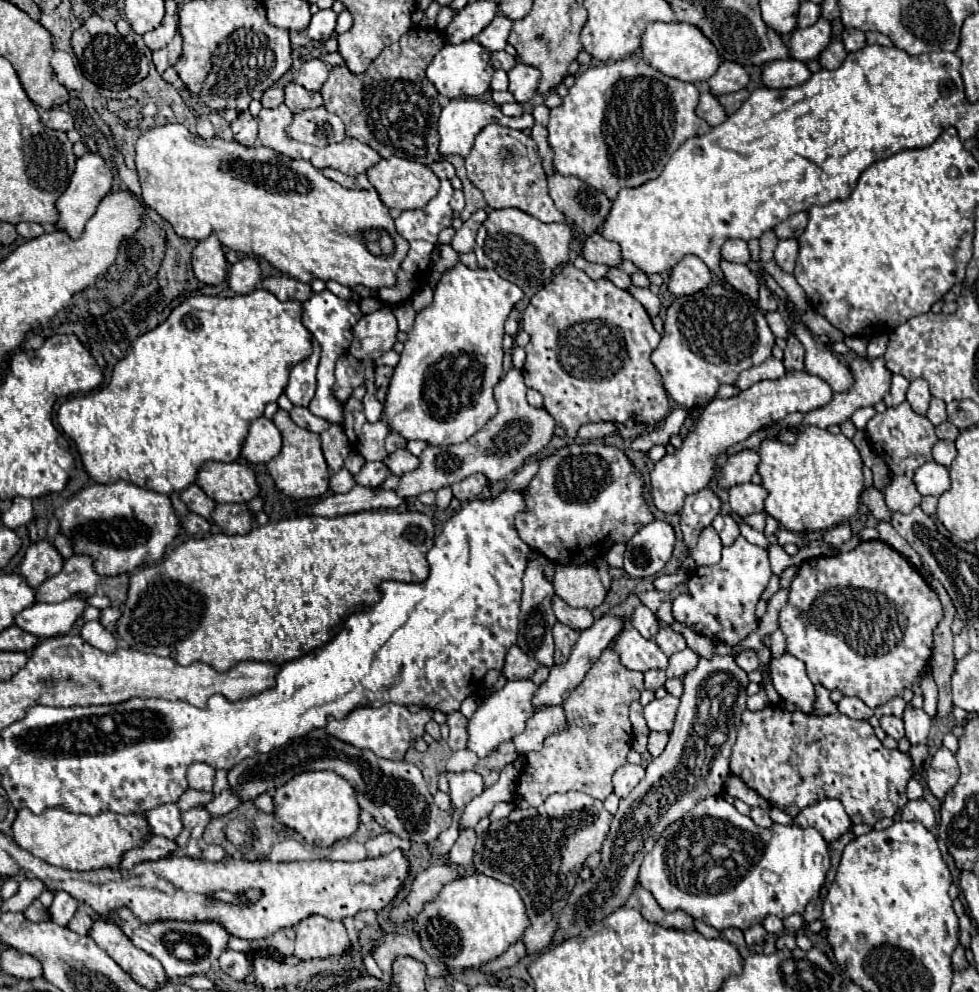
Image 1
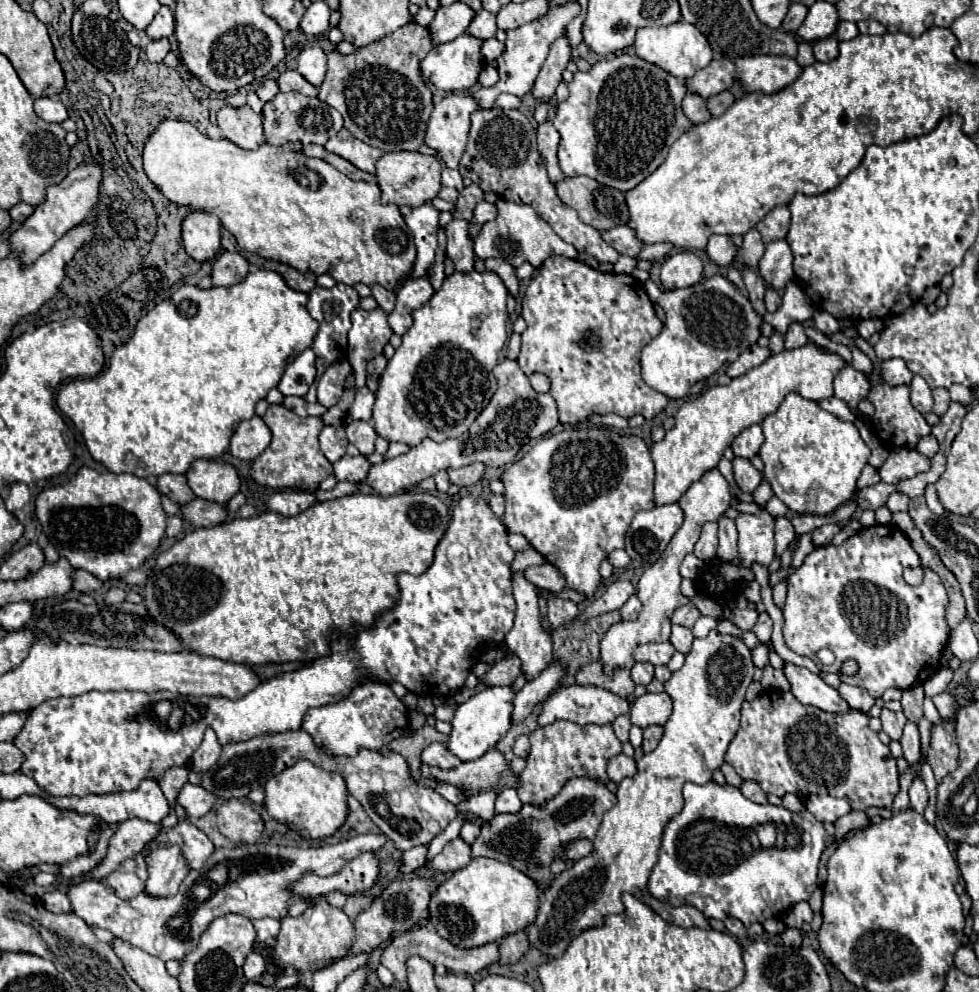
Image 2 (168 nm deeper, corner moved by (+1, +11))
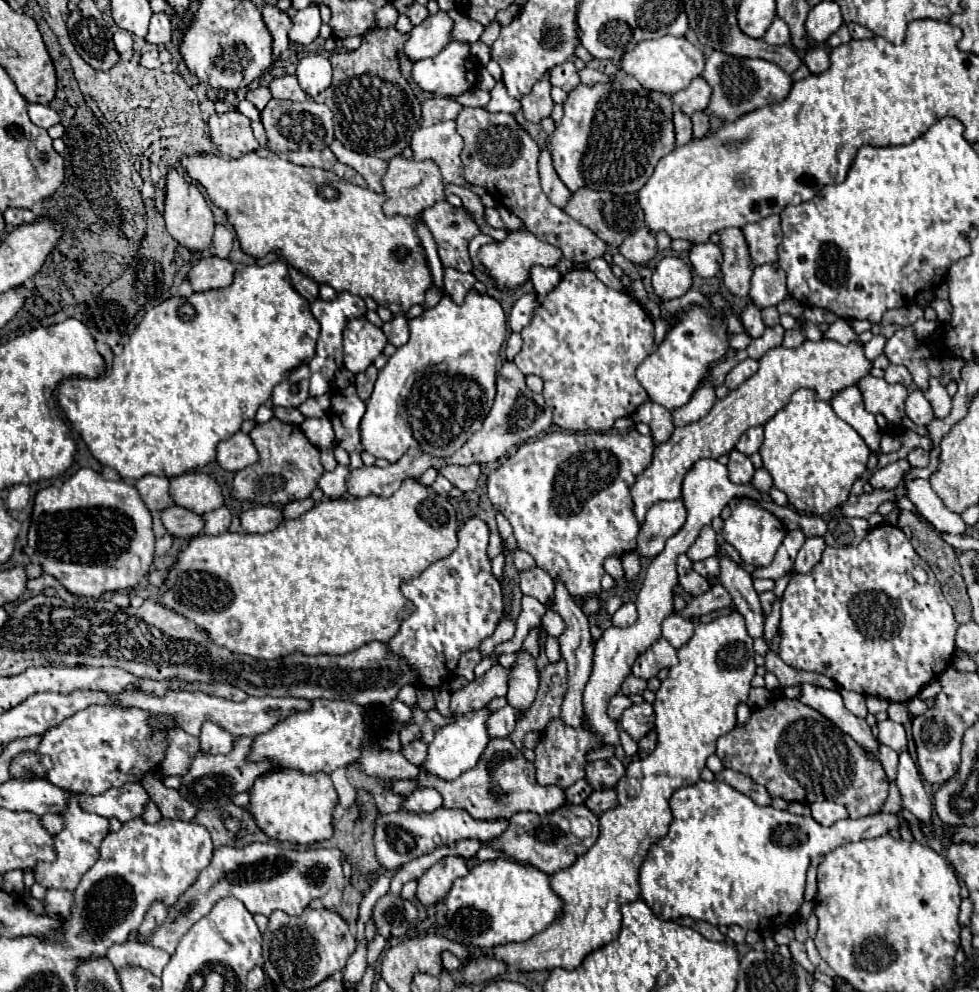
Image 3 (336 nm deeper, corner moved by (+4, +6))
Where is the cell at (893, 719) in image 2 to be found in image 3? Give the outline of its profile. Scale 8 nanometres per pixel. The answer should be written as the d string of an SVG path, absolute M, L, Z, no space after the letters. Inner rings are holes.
M890 719L886 721L880 721L878 723L878 741L892 747L896 753L902 753L904 747L906 747L906 731L904 731L904 725L900 723L894 723Z

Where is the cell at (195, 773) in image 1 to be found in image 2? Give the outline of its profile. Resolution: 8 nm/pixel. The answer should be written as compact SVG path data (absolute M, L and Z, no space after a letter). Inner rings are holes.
M207 728L201 746L193 752L193 770L195 772L209 770L209 766L215 766L219 754L221 754L221 744L217 740L217 734L213 732L213 728Z

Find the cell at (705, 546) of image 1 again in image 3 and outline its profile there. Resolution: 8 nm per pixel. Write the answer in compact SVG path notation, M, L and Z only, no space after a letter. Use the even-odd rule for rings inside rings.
M706 525L706 527L700 531L698 539L696 539L694 545L688 549L686 555L688 555L692 561L702 561L702 559L708 559L708 557L716 555L716 549L718 549L716 533L714 533L714 529L712 529L710 525Z

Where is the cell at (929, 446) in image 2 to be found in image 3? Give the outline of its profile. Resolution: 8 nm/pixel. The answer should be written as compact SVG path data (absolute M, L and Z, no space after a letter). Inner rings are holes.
M918 447L918 449L910 451L908 461L910 461L910 465L912 465L912 467L926 467L926 465L928 465L928 461L930 461L930 457L928 457L928 451L926 451L926 449Z

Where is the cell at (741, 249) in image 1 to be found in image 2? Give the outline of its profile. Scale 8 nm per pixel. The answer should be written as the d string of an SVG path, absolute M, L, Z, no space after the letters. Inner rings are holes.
M711 236L705 252L711 258L711 262L715 262L719 266L729 266L735 260L737 246L733 244L731 236Z

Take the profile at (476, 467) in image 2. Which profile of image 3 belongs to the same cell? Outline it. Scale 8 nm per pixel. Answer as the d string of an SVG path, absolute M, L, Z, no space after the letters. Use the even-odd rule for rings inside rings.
M448 465L448 467L442 467L438 473L444 475L454 487L458 487L460 491L466 493L476 487L478 477L480 477L480 467L478 465L468 465L468 467Z

